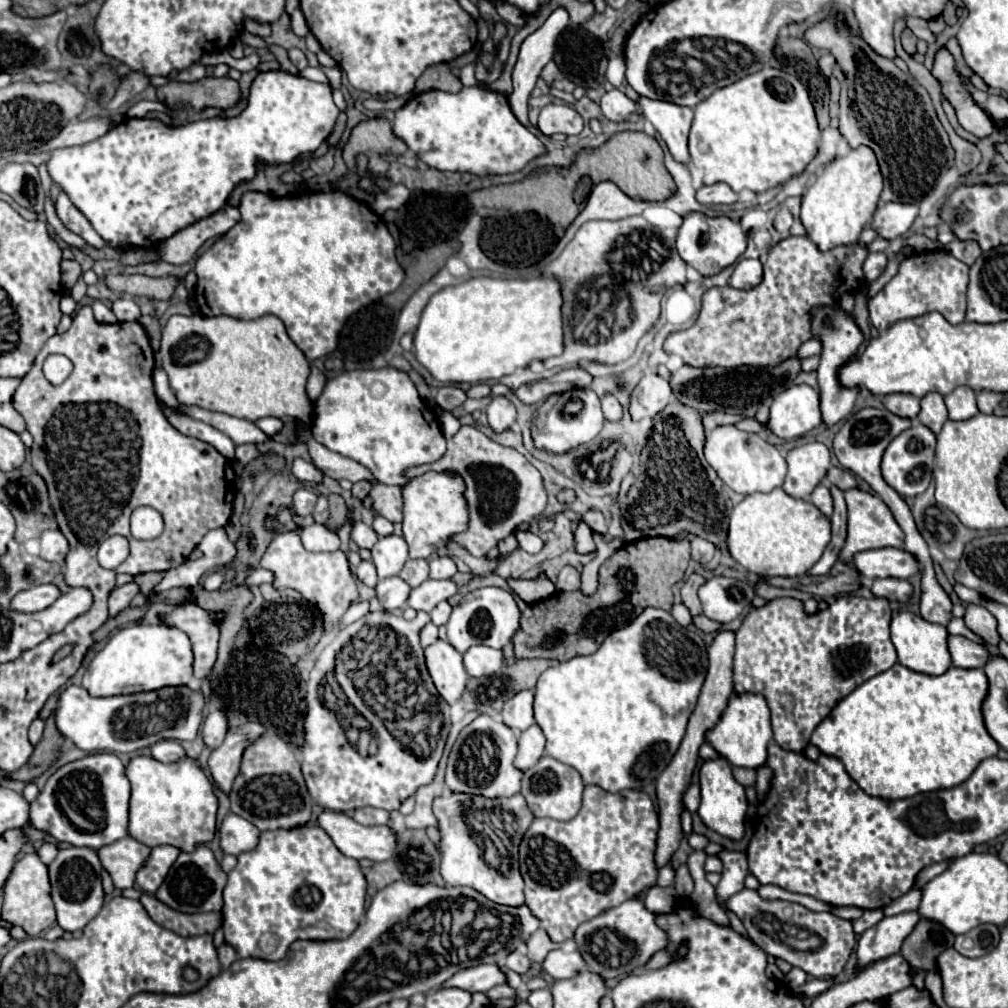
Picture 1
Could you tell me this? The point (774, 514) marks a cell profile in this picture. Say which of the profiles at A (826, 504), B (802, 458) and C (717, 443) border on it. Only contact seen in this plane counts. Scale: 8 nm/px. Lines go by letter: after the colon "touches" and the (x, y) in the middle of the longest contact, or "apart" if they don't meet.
A: touches (818, 508)
B: touches (792, 496)
C: touches (761, 492)

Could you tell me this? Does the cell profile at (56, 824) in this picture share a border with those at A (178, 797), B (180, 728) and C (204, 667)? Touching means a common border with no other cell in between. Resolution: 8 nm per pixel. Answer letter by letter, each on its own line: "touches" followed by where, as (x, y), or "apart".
A: touches (129, 797)
B: touches (106, 751)
C: apart

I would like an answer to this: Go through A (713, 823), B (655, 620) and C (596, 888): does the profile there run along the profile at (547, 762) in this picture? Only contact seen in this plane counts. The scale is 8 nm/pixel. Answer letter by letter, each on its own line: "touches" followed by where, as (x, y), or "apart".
A: apart
B: touches (567, 764)
C: touches (571, 818)

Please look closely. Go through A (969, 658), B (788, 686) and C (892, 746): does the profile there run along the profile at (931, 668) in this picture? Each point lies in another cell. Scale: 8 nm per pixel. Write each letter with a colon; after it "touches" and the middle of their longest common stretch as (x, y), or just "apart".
A: touches (948, 650)
B: touches (890, 638)
C: touches (922, 672)

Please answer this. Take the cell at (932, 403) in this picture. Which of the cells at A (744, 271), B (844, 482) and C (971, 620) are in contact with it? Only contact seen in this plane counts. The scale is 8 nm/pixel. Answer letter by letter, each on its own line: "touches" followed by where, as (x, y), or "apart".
A: apart
B: apart
C: apart

